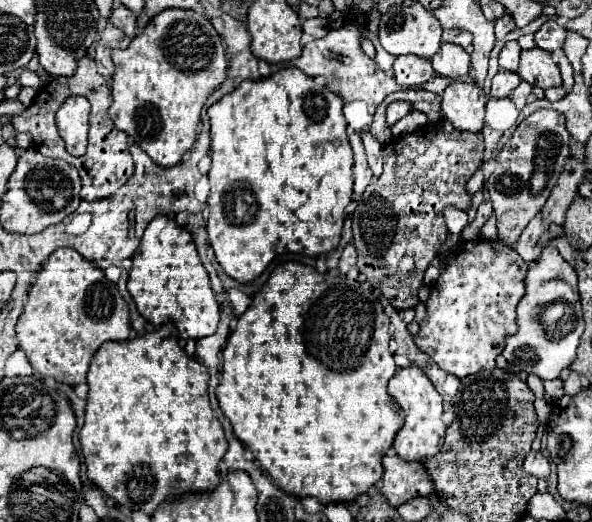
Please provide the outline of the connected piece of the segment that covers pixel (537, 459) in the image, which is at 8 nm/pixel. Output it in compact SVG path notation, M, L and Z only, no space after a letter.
M530 453L524 459L524 471L534 475L536 479L548 479L550 477L550 463L546 461L546 457L542 453Z

